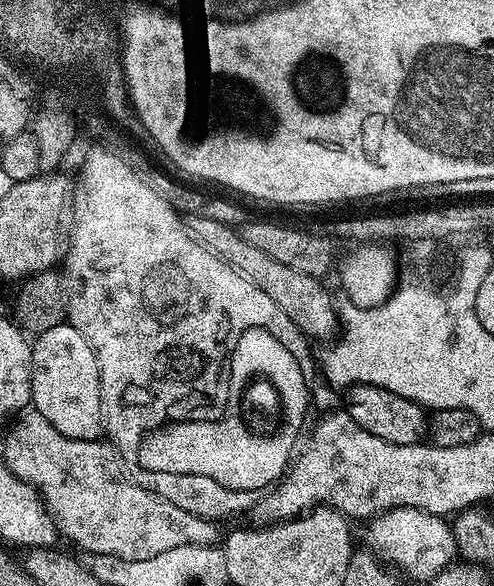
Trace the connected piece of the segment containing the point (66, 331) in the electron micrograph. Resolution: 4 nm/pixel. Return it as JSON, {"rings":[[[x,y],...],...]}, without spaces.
{"rings":[[[61,324],[54,328],[46,328],[46,332],[35,335],[32,347],[32,400],[31,405],[62,436],[70,436],[74,440],[95,442],[105,433],[105,414],[100,399],[100,380],[98,360],[82,332],[70,324]]]}

